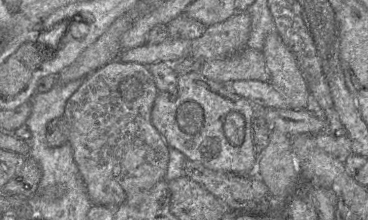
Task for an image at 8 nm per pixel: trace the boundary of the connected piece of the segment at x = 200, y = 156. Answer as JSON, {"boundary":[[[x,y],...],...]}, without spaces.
{"boundary":[[[200,72],[178,75],[175,94],[159,92],[151,112],[151,122],[167,145],[181,152],[187,159],[201,163],[208,169],[225,173],[249,173],[255,166],[252,121],[257,108],[247,99],[228,90],[224,84],[204,77]]]}

